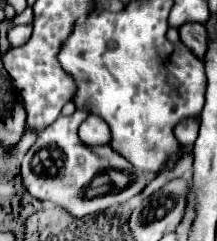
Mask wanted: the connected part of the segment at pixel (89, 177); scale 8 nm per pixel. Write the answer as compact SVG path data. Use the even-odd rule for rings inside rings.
M77 109L69 117L63 117L63 115L57 117L57 121L53 121L49 127L45 127L45 131L41 131L41 135L37 137L33 147L27 151L23 165L21 165L21 177L23 177L27 191L45 203L55 203L55 205L61 205L63 209L69 209L69 213L73 213L73 217L83 217L85 213L97 213L111 205L125 203L127 199L141 193L151 183L151 179L155 179L161 171L173 169L175 163L185 153L193 151L193 145L179 145L179 151L169 155L165 165L157 173L145 173L141 169L135 169L125 157L121 157L111 147L89 147L89 145L81 143L77 129L87 117L89 117L89 111L85 111L85 109ZM107 169L117 169L121 173L127 173L127 177L129 177L127 187L123 187L121 191L117 189L117 191L107 191L107 193L99 191L97 193L97 189L93 185L93 177Z

